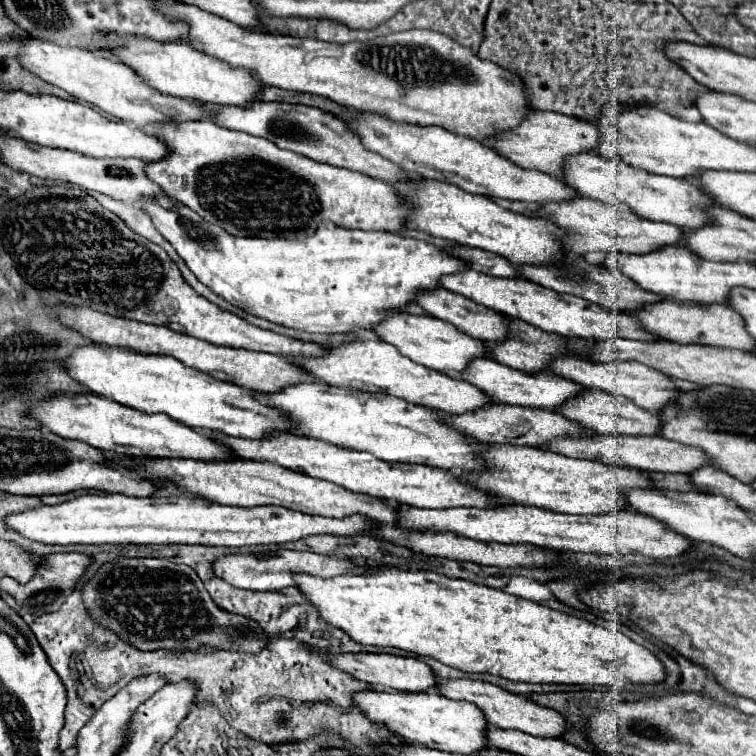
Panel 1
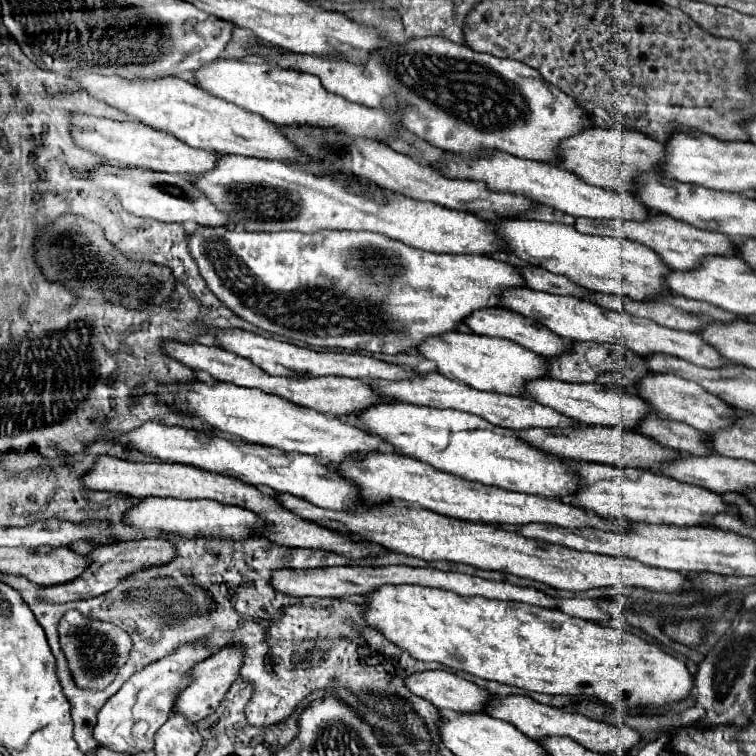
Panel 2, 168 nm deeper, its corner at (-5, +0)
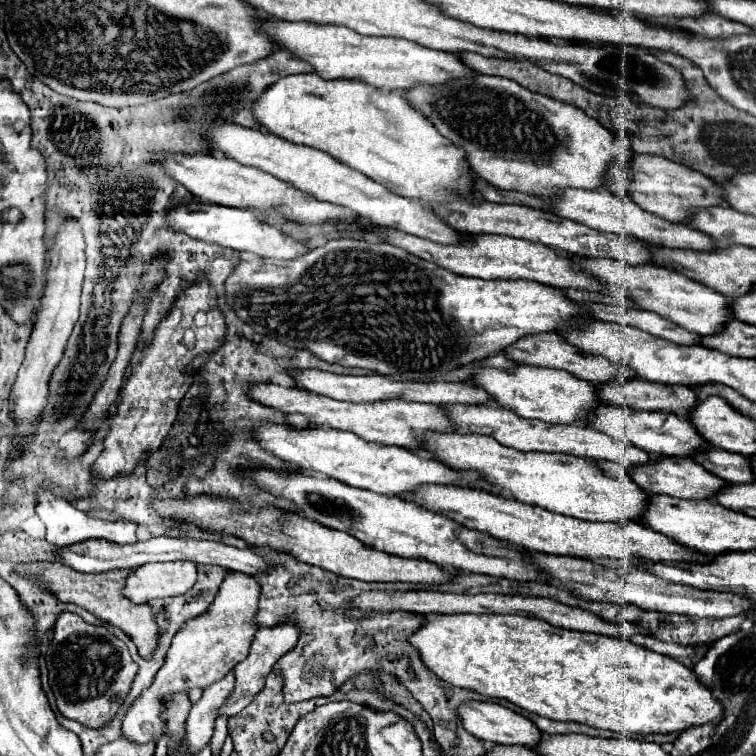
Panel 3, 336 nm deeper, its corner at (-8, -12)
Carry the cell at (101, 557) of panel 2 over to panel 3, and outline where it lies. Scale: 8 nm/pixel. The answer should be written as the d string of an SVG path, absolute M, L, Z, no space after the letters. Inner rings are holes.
M190 560L154 562L144 564L128 574L122 588L124 598L134 604L148 602L152 598L178 596L188 592L196 582L196 564Z

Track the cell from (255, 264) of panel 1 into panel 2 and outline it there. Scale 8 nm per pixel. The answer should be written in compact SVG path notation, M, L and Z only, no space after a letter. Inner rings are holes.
M201 228L199 232L189 236L189 250L191 256L197 260L201 276L205 278L207 286L213 294L231 308L243 320L291 340L305 342L315 348L325 350L353 350L353 352L379 352L379 354L401 354L401 352L417 352L419 344L423 344L429 336L441 336L443 332L455 332L457 326L471 316L471 312L481 308L501 308L501 294L509 288L523 288L525 280L519 270L511 264L487 258L487 256L455 256L455 254L435 254L419 248L411 248L399 240L391 240L387 236L375 232L353 232L353 230L321 230L315 234L301 234L301 232L245 232L245 230L227 230L227 228Z

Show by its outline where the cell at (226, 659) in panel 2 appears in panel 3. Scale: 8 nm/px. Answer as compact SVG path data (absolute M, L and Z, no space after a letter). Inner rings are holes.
M280 624L280 626L274 626L274 628L258 628L256 634L254 634L254 640L252 640L252 646L250 646L250 652L248 656L234 664L232 672L236 676L236 684L234 684L234 690L232 694L224 700L224 704L218 708L218 716L234 716L238 714L246 704L250 704L250 700L254 698L254 692L258 692L258 688L262 688L266 676L272 672L272 666L276 664L276 660L286 654L298 640L298 630L292 626L292 624Z

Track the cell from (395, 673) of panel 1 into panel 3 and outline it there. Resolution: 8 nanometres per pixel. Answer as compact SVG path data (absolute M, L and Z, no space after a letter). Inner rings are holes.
M462 702L456 710L462 726L476 738L492 744L520 744L532 748L540 730L522 714L494 702Z

